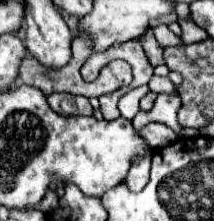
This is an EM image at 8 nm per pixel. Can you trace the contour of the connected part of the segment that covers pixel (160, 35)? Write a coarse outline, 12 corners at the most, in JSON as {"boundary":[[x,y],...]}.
{"boundary":[[153,26],[157,42],[167,46],[177,46],[181,40],[165,26]]}

